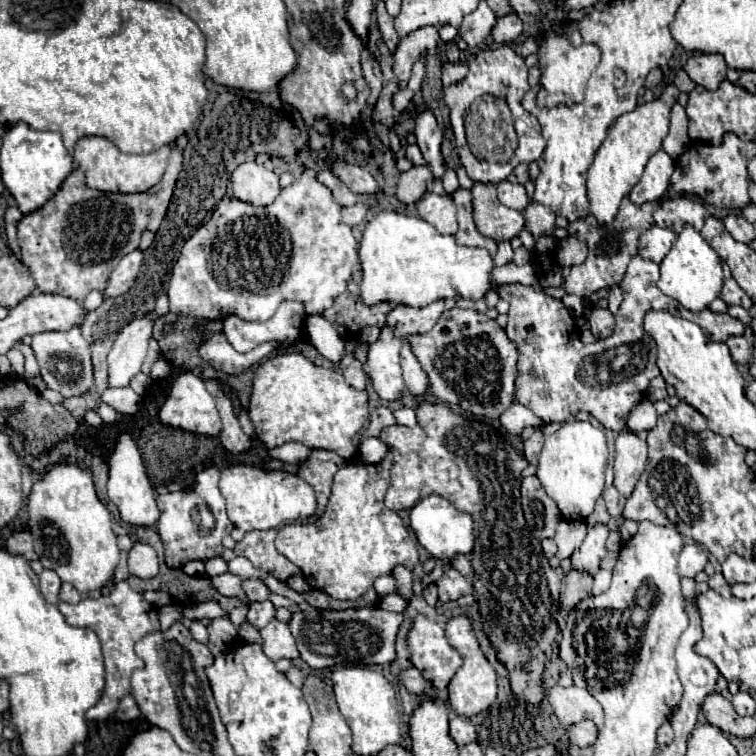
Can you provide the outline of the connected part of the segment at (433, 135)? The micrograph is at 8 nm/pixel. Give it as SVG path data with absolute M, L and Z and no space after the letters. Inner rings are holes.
M422 111L416 117L416 129L414 135L418 139L418 147L436 179L442 179L444 175L444 159L440 153L440 143L442 143L442 129L438 127L432 111Z

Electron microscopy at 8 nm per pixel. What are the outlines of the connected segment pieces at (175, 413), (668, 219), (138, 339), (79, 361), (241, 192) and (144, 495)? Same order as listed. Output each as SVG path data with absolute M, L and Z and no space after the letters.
M186 371L178 379L174 379L172 391L170 391L166 403L160 409L160 421L164 425L180 427L184 431L210 435L210 437L218 437L218 433L222 431L222 421L220 421L220 415L216 411L214 397L206 390L204 381L200 377L196 377L194 373L190 373L190 371Z
M680 195L676 199L662 201L660 209L654 213L654 221L658 227L668 227L674 233L680 233L684 225L692 225L694 229L702 229L706 219L706 207L696 197Z
M148 315L142 319L130 321L120 335L116 337L108 353L108 385L110 387L128 387L130 379L140 373L140 367L146 359L148 339L152 335L152 321Z
M74 327L70 331L46 331L34 335L32 349L40 365L40 375L50 389L62 393L64 397L80 397L92 389L94 373L90 361L90 345L84 341L80 327Z
M254 161L242 163L232 171L230 187L236 199L258 207L270 205L282 191L278 183L278 175Z
M130 433L120 435L118 445L114 447L110 455L110 479L108 479L108 497L118 507L120 517L128 525L142 525L142 527L154 527L160 517L160 509L154 499L154 489L150 485L150 479L146 475L146 467L142 463L140 451L136 447L136 441Z

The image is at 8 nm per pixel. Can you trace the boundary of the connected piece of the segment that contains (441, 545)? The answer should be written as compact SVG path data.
M440 495L424 497L410 509L410 527L414 529L418 541L424 549L434 557L446 563L452 563L456 555L470 555L474 551L474 533L472 533L472 517L468 513L458 511Z

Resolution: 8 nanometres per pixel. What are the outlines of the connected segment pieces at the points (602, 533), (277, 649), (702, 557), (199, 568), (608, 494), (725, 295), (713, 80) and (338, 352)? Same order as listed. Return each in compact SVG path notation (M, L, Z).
M596 525L588 531L582 547L572 553L572 569L596 575L600 569L600 561L606 555L606 537L608 537L608 527L606 525Z
M272 619L262 631L260 631L262 639L264 639L264 653L272 659L272 661L278 661L278 659L296 659L300 653L298 653L298 647L296 647L296 639L292 637L290 629L286 623L278 621L278 619Z
M686 543L680 557L678 557L678 575L680 577L694 577L696 573L704 571L708 557L698 543Z
M186 561L180 569L190 577L208 577L204 571L204 561Z
M606 487L604 493L602 493L604 501L606 501L606 509L610 513L610 517L620 517L622 515L622 509L624 509L624 503L626 503L626 497L622 497L616 487Z
M732 277L724 281L724 289L722 289L720 297L722 297L728 305L740 305L740 307L744 307L744 309L750 309L750 307L752 307L750 297L740 289L740 285L738 285Z
M696 53L688 59L684 71L694 83L714 91L726 79L726 61L718 53Z
M308 315L304 329L310 337L310 343L320 351L320 355L330 359L332 363L338 363L342 359L344 341L330 321L326 321L322 315Z

